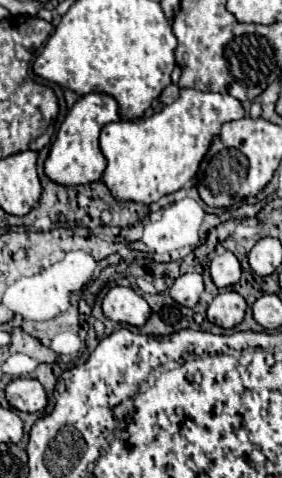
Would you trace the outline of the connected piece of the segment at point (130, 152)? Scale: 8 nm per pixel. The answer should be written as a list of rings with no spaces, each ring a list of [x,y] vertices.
[[[181,88],[181,96],[173,104],[165,106],[161,112],[149,118],[143,118],[139,122],[119,120],[103,126],[99,144],[103,156],[107,158],[107,168],[101,180],[115,200],[139,204],[157,202],[165,194],[183,188],[195,176],[221,124],[239,120],[241,116],[241,102],[229,94]]]

